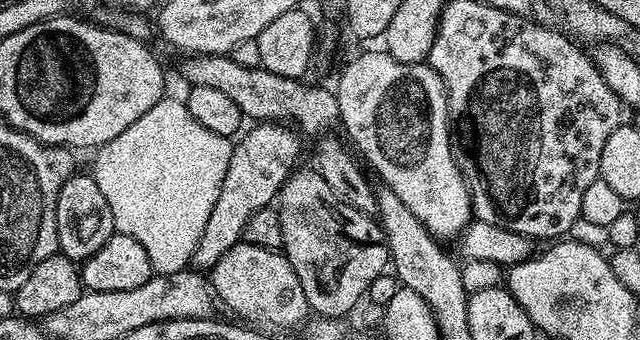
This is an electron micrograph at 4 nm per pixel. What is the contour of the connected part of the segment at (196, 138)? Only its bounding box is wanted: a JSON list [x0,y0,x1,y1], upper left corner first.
[92,127,232,274]

